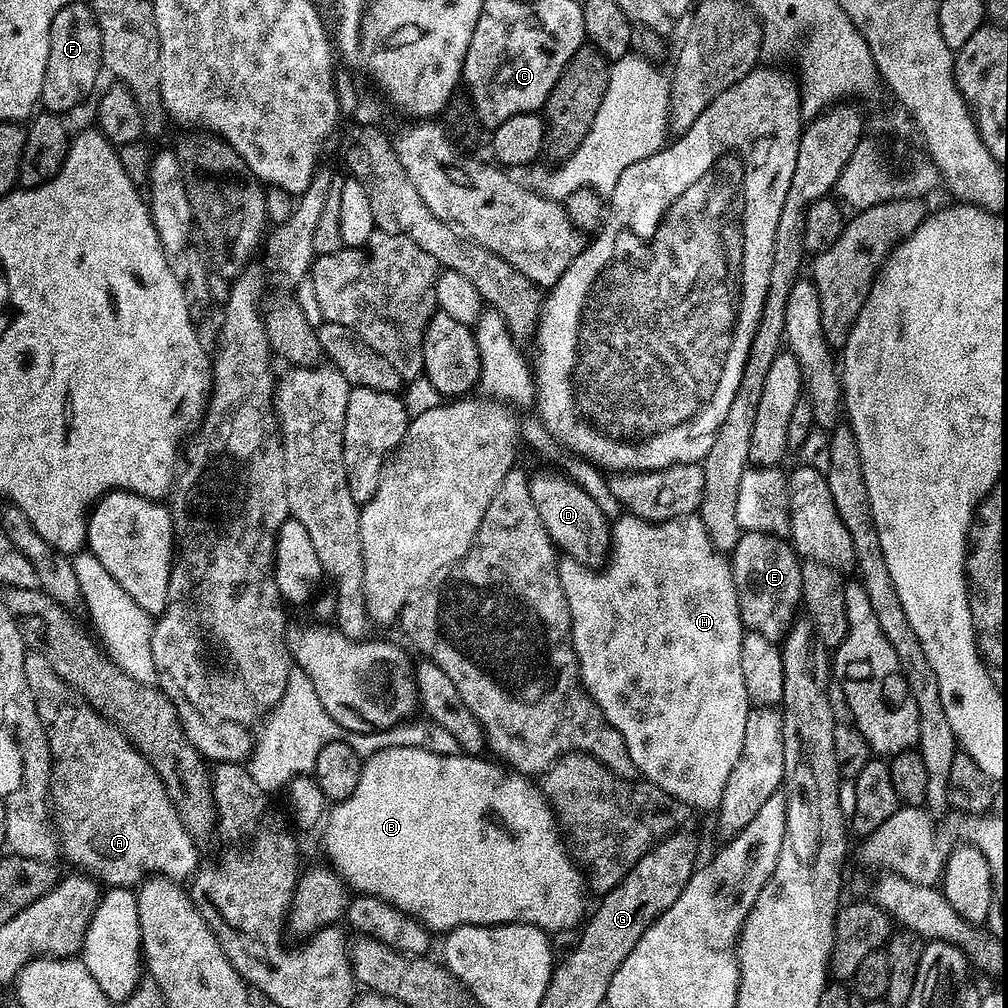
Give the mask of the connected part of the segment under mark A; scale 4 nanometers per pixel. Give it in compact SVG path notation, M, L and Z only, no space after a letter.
M29 651L26 682L30 682L30 694L34 694L34 706L52 751L50 804L54 809L54 827L62 856L77 864L81 873L113 888L132 888L149 874L169 876L177 882L187 881L198 867L198 844L180 820L166 786L152 769L151 762L125 738L120 729L97 714L65 680L58 678L42 654Z

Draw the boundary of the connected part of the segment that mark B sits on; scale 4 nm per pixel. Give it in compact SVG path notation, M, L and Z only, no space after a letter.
M410 746L383 748L380 752L373 752L363 761L364 769L358 778L358 787L354 789L354 794L350 794L350 798L333 803L327 813L328 845L325 846L324 852L332 859L329 860L331 867L335 868L349 889L365 896L377 896L398 906L398 910L419 920L433 933L447 934L452 929L467 924L532 924L549 934L564 932L572 927L575 929L586 916L586 876L576 861L570 858L569 849L562 843L562 833L554 819L552 807L546 803L543 792L529 777L520 772L513 772L511 768L495 759L484 759L483 755L443 756L425 748Z

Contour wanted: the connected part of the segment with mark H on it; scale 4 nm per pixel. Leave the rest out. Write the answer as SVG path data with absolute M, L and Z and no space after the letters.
M631 514L621 517L617 524L615 521L611 525L610 551L603 566L580 564L571 558L560 560L560 581L572 615L572 645L578 658L580 681L610 726L622 734L622 742L626 742L626 750L630 750L630 758L634 758L637 773L647 783L658 786L665 794L673 796L689 809L715 813L722 802L730 770L734 770L734 762L738 762L742 752L750 707L746 682L742 679L742 638L746 629L738 610L738 590L734 586L732 566L729 557L719 552L710 542L710 534L706 534L706 526L702 526L699 515L679 516L657 524Z

